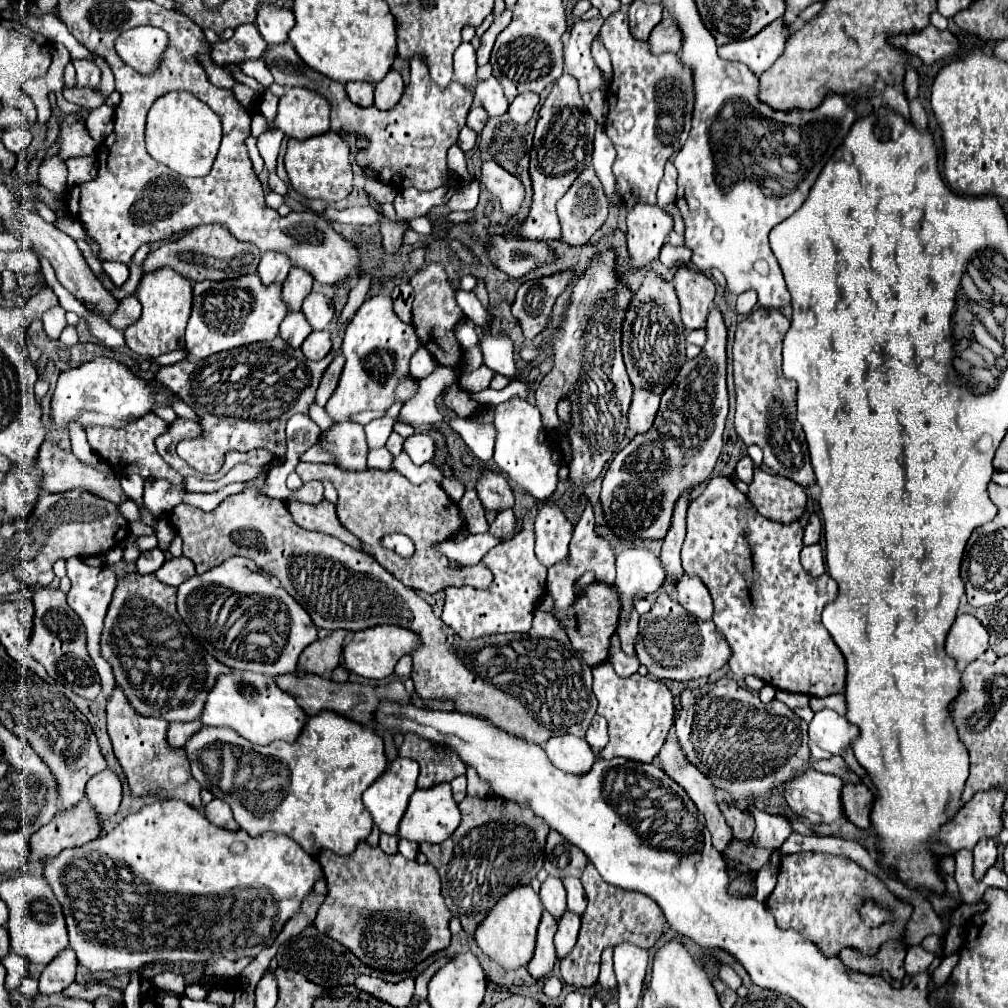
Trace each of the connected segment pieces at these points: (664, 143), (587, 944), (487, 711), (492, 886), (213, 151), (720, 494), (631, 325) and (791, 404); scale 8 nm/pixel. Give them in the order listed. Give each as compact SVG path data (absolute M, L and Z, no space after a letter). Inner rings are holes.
M623 9L605 19L599 31L599 41L605 45L613 61L605 131L617 151L613 163L617 191L627 209L639 201L653 205L657 203L655 193L663 177L663 165L683 147L691 129L693 75L689 75L689 67L681 67L677 53L653 55L647 41L637 41L629 31L629 17Z
M591 863L585 867L581 883L587 895L587 909L581 915L581 931L573 951L561 959L561 979L573 987L591 987L597 983L599 957L605 947L615 947L629 941L637 947L651 949L663 935L665 917L657 903L647 895L607 885Z
M265 477L251 481L245 493L229 495L217 509L209 513L193 505L177 505L171 511L169 517L171 525L183 537L183 557L195 563L197 573L205 573L233 555L253 559L263 571L275 575L281 581L283 589L289 595L293 595L293 599L297 599L301 607L305 607L315 627L319 629L361 631L361 629L375 627L375 623L379 621L385 621L417 633L421 643L411 653L413 657L411 679L415 683L415 691L419 697L451 699L459 711L483 715L485 719L493 721L497 727L505 731L513 731L513 735L519 735L525 741L533 741L537 745L545 745L545 741L553 735L565 735L565 733L571 733L575 737L585 735L597 711L597 699L591 691L591 667L583 661L581 653L573 649L573 645L567 639L567 633L559 627L559 621L553 615L537 611L529 633L485 635L481 639L473 639L465 643L451 627L447 627L439 617L433 615L433 609L413 589L405 587L399 579L395 579L371 555L353 549L325 533L297 527L291 515L287 513L283 501L269 499L257 491L257 487L263 487L263 483Z
M465 797L459 803L459 809L463 821L457 831L447 841L437 845L419 843L419 851L437 869L449 911L459 917L465 933L473 935L481 919L485 919L489 909L509 889L529 885L531 879L541 871L549 825L543 819L537 819L533 811L517 811L515 803L509 803L501 797Z
M173 91L159 97L147 115L147 151L157 162L185 177L201 177L211 171L221 141L221 121L197 97L185 91ZM157 123L155 125L149 125ZM195 127L201 127L199 131Z
M713 477L703 495L699 495L687 509L687 539L681 559L685 573L697 575L711 593L715 607L713 613L719 617L713 619L713 623L725 635L733 651L729 667L739 679L755 675L775 689L827 697L845 691L847 673L841 651L821 623L825 601L833 601L837 597L837 583L827 573L811 577L799 563L801 547L803 527L799 521L785 525L765 519L729 477Z
M647 273L641 287L635 291L625 319L623 319L623 327L621 327L621 347L623 347L623 361L627 367L627 375L631 379L631 383L637 389L647 389L653 393L663 393L665 387L669 387L669 383L673 383L673 379L677 377L677 371L681 369L681 365L685 363L685 333L683 333L683 323L679 319L679 301L677 301L677 293L673 289L671 281L665 281L661 275L657 273Z
M755 309L737 325L733 345L735 369L735 431L743 443L757 445L763 451L763 463L777 475L789 477L801 487L815 483L807 441L795 419L797 383L785 379L781 371L781 345L789 329L789 319L779 309Z

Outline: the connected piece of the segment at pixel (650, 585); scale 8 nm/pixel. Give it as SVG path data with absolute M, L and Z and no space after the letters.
M631 547L617 555L617 579L613 587L617 587L621 601L621 619L629 615L629 607L633 605L633 595L637 591L653 593L665 583L665 569L653 551L647 547Z

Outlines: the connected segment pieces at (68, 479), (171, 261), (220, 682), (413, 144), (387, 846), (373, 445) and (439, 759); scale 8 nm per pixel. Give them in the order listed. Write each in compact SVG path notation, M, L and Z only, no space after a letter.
M45 441L39 449L39 457L37 457L37 469L43 471L45 479L43 479L43 489L47 493L61 493L61 491L69 491L69 489L75 489L75 487L81 487L81 489L87 489L91 491L93 495L99 495L107 501L113 501L115 505L123 503L127 499L127 495L123 493L121 485L119 485L119 479L113 471L107 471L107 473L101 473L97 471L95 467L89 467L85 463L81 463L71 451L65 451L61 449L59 445L51 443L51 441Z
M201 225L197 229L191 229L177 241L169 241L153 249L145 261L143 261L143 271L155 271L161 267L173 267L177 273L183 277L191 279L193 283L203 281L203 279L237 279L247 273L255 273L257 265L261 259L261 251L253 247L253 243L239 241L231 235L231 231L223 225Z
M231 671L215 679L213 689L207 695L205 709L201 713L203 725L225 725L257 745L269 745L275 739L293 743L301 733L307 715L297 707L295 699L281 691L273 677L257 675L251 671Z
M291 43L281 45L267 45L263 53L263 61L267 63L269 71L275 77L277 85L283 87L305 87L311 91L317 91L325 95L331 103L331 129L341 133L349 143L351 151L355 153L355 135L367 135L371 139L371 145L367 151L357 155L359 167L373 167L379 173L379 179L393 189L405 189L415 187L419 191L431 191L449 181L447 175L447 151L457 141L459 131L465 127L467 113L473 103L473 91L463 87L453 79L447 89L437 87L429 79L429 69L425 67L425 61L415 55L411 59L411 83L407 85L401 101L397 107L389 111L379 111L375 105L371 107L359 107L353 105L345 93L345 85L327 79L307 67L301 57L293 51Z
M381 833L381 837L379 837L379 847L381 847L381 851L385 851L387 855L393 855L393 853L397 853L397 841L399 841L397 835L385 835L385 833Z
M395 403L395 405L391 405L391 407L387 409L387 415L385 415L383 419L375 419L375 421L371 421L371 423L365 425L369 449L377 449L377 447L383 447L383 445L385 445L387 437L389 437L391 431L393 431L393 423L395 423L393 419L395 419L395 415L401 411L401 407L403 407L403 403Z
M405 735L405 741L399 747L399 755L411 757L419 763L419 789L427 789L437 783L453 781L455 777L465 775L465 763L461 763L457 755L449 755L449 751L437 751L433 743L417 739L417 735Z

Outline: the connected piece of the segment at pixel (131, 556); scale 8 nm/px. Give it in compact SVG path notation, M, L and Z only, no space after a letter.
M129 535L127 543L125 543L125 561L137 561L141 555L139 547L137 547L137 537Z

